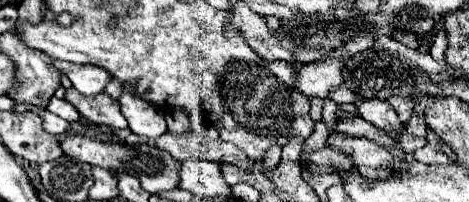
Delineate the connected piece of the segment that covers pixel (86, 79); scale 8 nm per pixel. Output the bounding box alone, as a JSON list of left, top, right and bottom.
[54,60,112,94]

